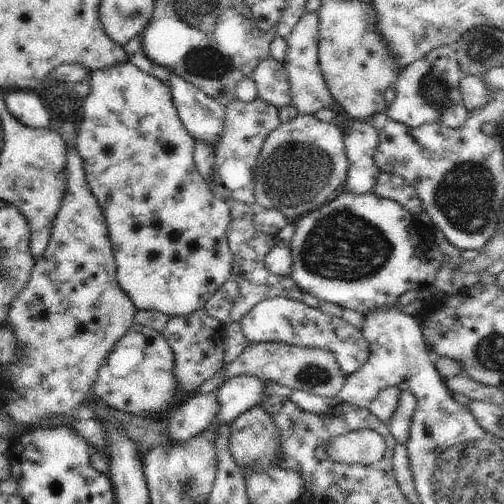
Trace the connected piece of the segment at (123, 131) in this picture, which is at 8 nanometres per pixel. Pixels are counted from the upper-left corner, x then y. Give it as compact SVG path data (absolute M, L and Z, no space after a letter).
M130 61L118 64L114 68L96 70L96 72L88 74L88 80L91 89L90 93L83 98L83 117L78 131L76 149L82 158L86 182L90 185L91 193L98 200L104 218L106 218L108 236L110 236L110 242L114 247L116 278L120 288L128 294L138 311L156 310L156 312L166 314L166 316L175 317L186 316L200 310L200 308L205 308L205 304L212 298L212 294L229 279L232 270L232 252L230 252L226 236L226 228L231 222L231 208L226 201L216 198L211 188L204 182L204 178L200 176L194 162L195 140L188 134L188 130L184 128L180 120L173 103L169 84L164 84L162 80L138 70L138 67Z

